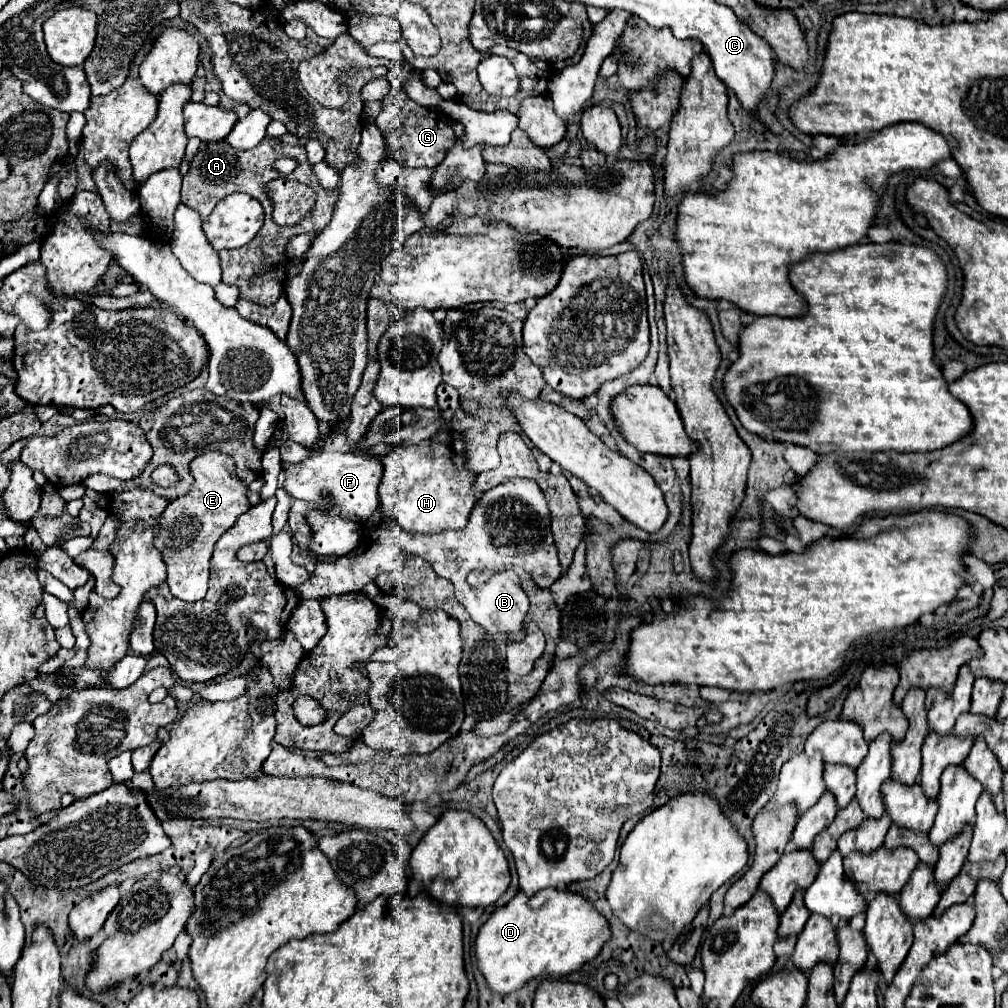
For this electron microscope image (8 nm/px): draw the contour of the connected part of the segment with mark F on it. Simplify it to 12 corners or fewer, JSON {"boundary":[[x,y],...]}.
{"boundary":[[321,453],[285,463],[283,489],[365,523],[381,457]]}

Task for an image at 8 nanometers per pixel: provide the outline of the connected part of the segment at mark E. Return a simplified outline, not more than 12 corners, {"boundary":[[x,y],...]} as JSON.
{"boundary":[[227,453],[189,465],[155,545],[171,593],[207,589],[213,545],[251,509]]}

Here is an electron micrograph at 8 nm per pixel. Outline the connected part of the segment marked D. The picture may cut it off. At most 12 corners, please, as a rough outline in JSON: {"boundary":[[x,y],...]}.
{"boundary":[[519,891],[481,925],[495,993],[561,977],[609,941],[579,893]]}

